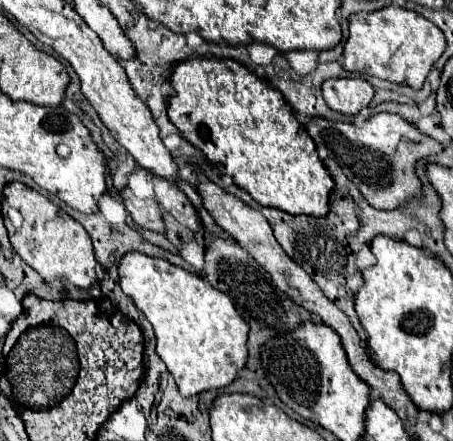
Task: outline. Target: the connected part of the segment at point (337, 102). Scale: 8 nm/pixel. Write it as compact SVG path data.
M332 78L322 84L326 104L346 116L358 114L374 98L374 88L364 78Z

